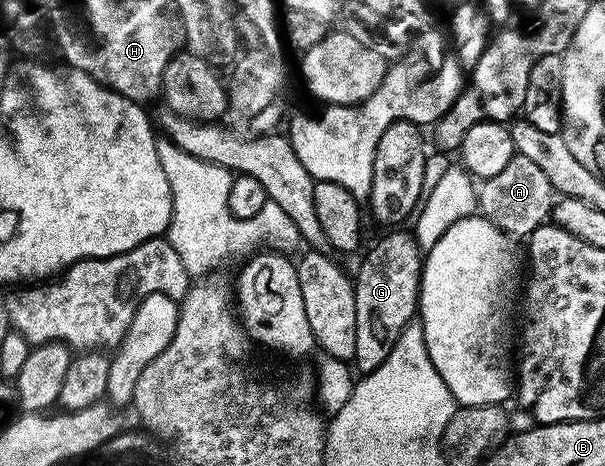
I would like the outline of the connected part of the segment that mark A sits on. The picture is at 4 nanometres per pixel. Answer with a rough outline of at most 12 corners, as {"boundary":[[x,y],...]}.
{"boundary":[[514,155],[479,185],[479,215],[513,238],[551,217],[554,193]]}

